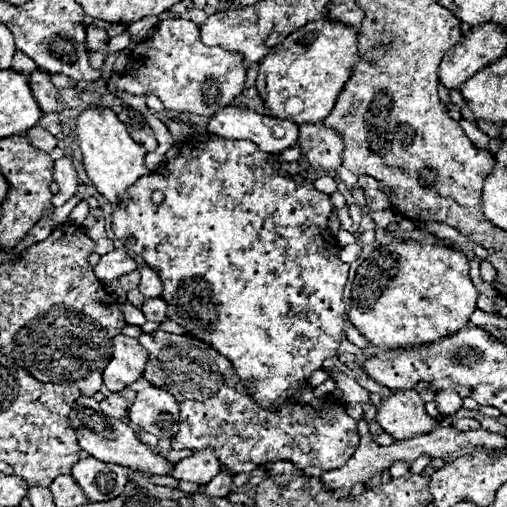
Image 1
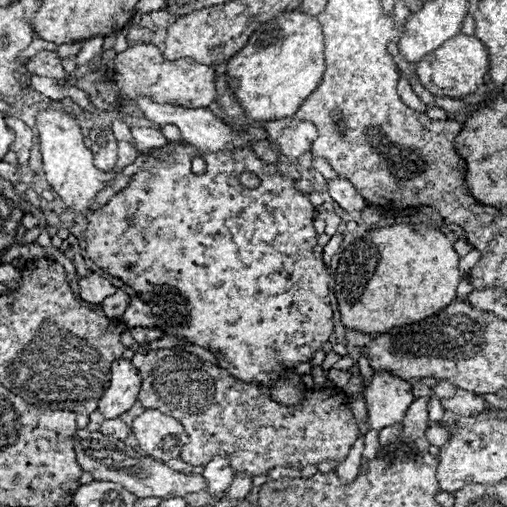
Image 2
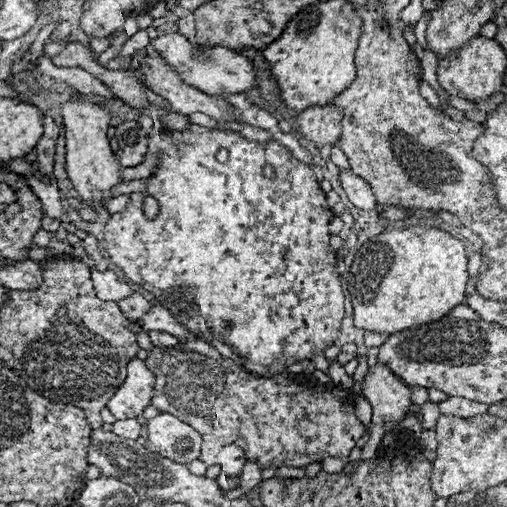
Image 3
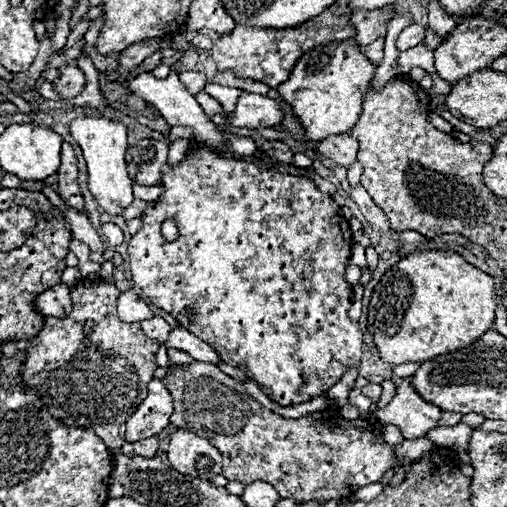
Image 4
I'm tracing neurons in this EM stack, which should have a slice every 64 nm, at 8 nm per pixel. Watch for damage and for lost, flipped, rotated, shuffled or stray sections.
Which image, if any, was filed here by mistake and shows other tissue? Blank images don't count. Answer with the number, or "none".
none

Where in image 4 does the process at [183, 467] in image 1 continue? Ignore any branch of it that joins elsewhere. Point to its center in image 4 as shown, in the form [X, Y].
[261, 497]

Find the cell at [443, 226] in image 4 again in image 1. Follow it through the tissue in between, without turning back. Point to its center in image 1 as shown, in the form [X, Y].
[394, 129]

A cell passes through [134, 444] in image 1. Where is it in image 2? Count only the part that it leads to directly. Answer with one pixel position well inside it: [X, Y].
[107, 459]

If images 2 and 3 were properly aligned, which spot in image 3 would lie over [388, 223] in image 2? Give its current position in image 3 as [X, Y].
[404, 228]

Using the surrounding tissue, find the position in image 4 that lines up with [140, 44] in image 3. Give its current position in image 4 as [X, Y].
[160, 79]

